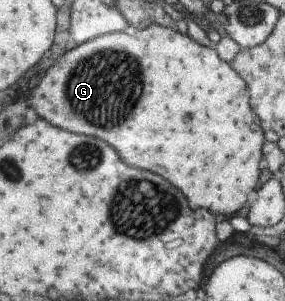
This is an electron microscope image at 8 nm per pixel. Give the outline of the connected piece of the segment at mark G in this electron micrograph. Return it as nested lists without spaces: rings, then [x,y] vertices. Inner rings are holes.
[[[148,24],[144,29],[136,30],[134,34],[130,35],[120,31],[96,36],[70,50],[66,50],[48,65],[50,67],[46,68],[43,77],[31,90],[26,100],[28,107],[32,107],[38,117],[58,129],[66,129],[66,131],[74,131],[74,133],[84,133],[84,135],[92,135],[92,137],[98,137],[98,139],[106,141],[118,153],[118,157],[122,161],[126,161],[126,165],[152,171],[156,175],[160,173],[162,179],[170,181],[170,185],[174,185],[176,189],[180,189],[184,193],[184,197],[188,199],[190,209],[204,207],[208,211],[216,211],[214,215],[218,219],[228,219],[234,216],[234,213],[241,207],[247,205],[249,199],[254,194],[254,187],[256,187],[258,174],[261,171],[258,169],[258,161],[262,159],[260,147],[262,147],[264,142],[262,136],[264,127],[249,104],[249,93],[246,84],[232,69],[230,64],[218,58],[213,47],[202,46],[190,38],[188,34],[180,33],[177,29],[172,30],[168,26]]]

